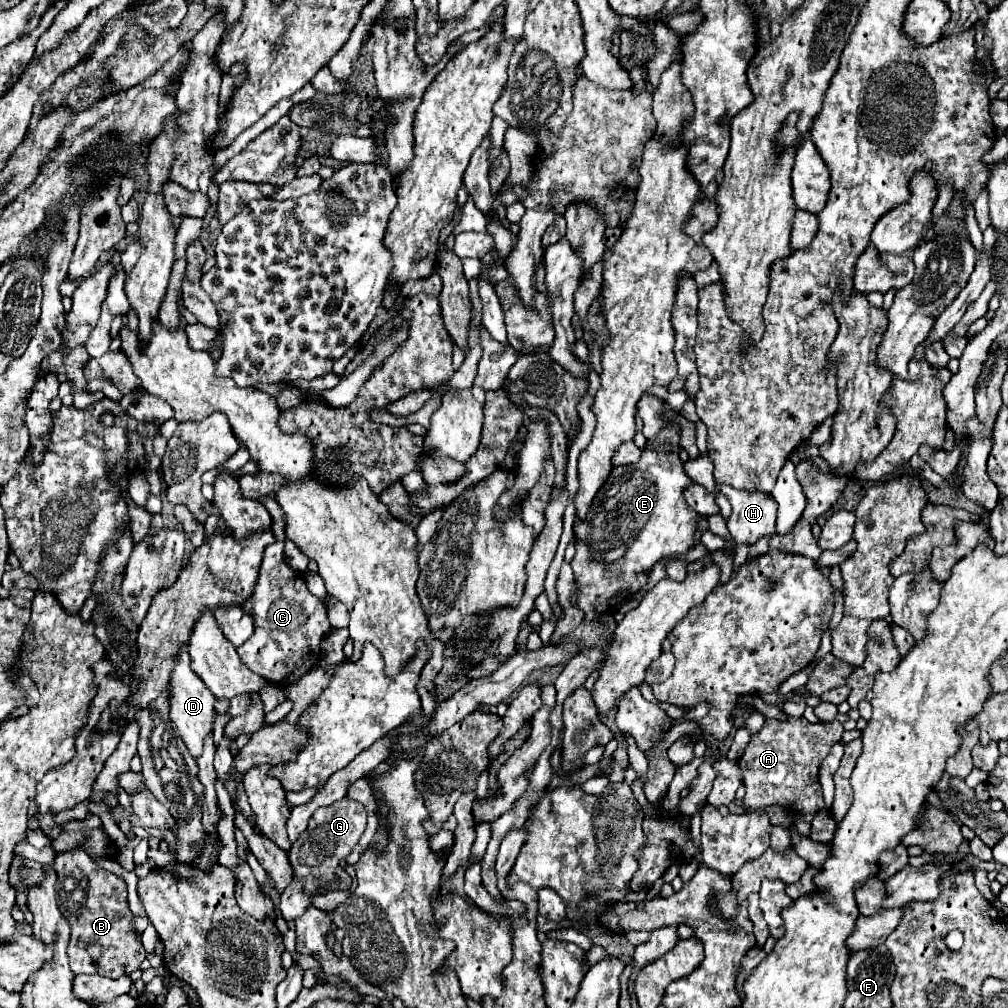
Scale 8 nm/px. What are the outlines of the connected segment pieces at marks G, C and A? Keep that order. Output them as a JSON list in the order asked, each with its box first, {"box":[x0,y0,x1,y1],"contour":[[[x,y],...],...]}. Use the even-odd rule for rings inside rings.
[{"box":[278,797,368,921],"contour":[[[348,797],[314,811],[314,815],[308,823],[308,829],[292,843],[292,847],[288,851],[288,859],[294,869],[294,879],[284,889],[284,893],[280,897],[280,905],[278,905],[278,909],[286,921],[296,919],[306,909],[310,909],[312,897],[318,895],[318,889],[328,889],[328,891],[338,889],[340,877],[336,875],[336,869],[350,855],[350,851],[358,845],[358,841],[366,829],[366,817],[368,817],[366,807]]]},{"box":[236,541,332,685],"contour":[[[276,541],[266,547],[256,589],[246,603],[250,603],[254,635],[236,651],[244,663],[254,669],[254,673],[272,683],[290,685],[318,665],[320,641],[332,627],[322,601],[308,591],[304,577],[286,563],[284,541]]]},{"box":[738,717,844,815],"contour":[[[788,717],[784,721],[766,719],[764,727],[752,735],[744,755],[738,759],[738,765],[744,773],[744,787],[746,787],[744,807],[756,807],[756,809],[760,809],[760,807],[782,807],[788,811],[810,813],[810,815],[818,815],[822,811],[828,811],[824,797],[822,797],[818,771],[820,771],[820,763],[830,753],[832,745],[842,739],[842,733],[844,733],[844,727],[840,721],[810,723],[810,721],[806,721],[806,717]]]}]

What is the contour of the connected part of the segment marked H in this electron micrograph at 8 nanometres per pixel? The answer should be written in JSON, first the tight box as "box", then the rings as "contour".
{"box":[720,483,778,545],"contour":[[[726,483],[720,485],[720,491],[732,503],[732,517],[726,525],[738,545],[756,543],[762,535],[776,533],[778,503],[770,493],[734,489]]]}

